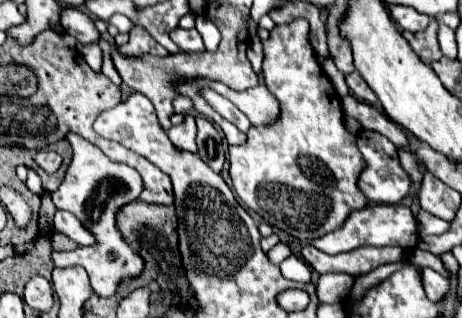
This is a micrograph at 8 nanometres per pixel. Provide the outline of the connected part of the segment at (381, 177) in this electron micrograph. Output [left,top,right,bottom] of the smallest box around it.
[357,129,411,203]

